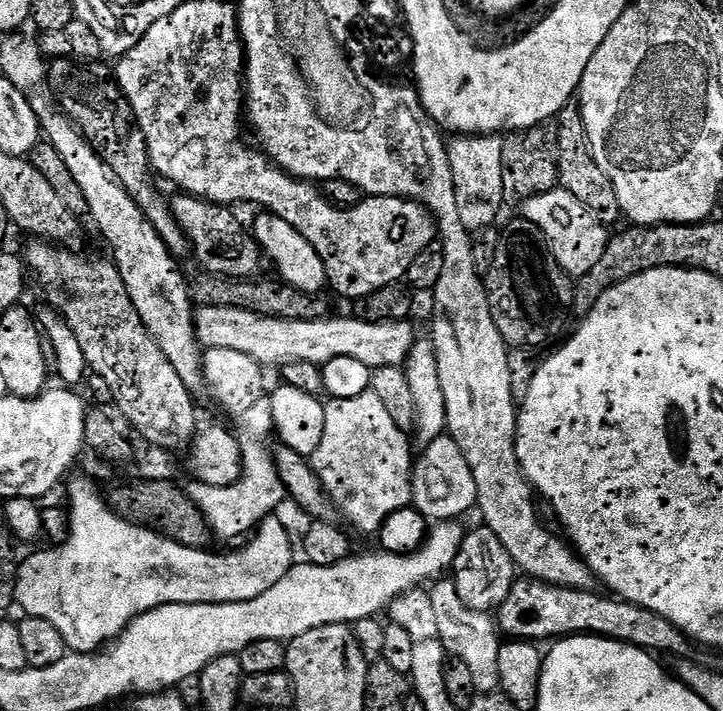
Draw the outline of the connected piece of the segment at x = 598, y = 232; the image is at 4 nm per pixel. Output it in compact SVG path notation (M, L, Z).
M557 186L553 192L530 198L522 206L522 216L523 219L534 222L534 226L538 226L538 230L548 241L548 251L570 277L579 278L590 274L602 254L606 254L610 239L609 229L602 222L598 222L598 218L594 218L594 214L590 214L590 210L582 206L582 202L578 202L574 194L564 188Z

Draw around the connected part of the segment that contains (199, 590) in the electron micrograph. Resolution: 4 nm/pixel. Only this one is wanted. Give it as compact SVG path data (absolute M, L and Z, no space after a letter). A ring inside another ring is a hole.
M73 475L67 481L68 496L72 499L72 512L70 508L70 527L66 535L59 541L57 548L44 548L41 552L36 552L33 556L28 556L19 565L16 574L16 604L21 608L21 613L30 616L41 616L46 618L54 626L58 626L58 634L66 642L66 646L74 652L99 652L105 644L116 639L128 623L135 617L146 614L155 608L161 608L167 604L233 604L234 602L246 602L250 598L258 598L258 594L266 594L274 582L282 582L282 578L294 567L292 560L292 540L288 537L288 532L282 525L276 524L271 528L271 523L265 522L255 529L254 535L247 541L245 548L240 548L237 552L228 552L225 556L215 556L212 550L201 550L198 548L187 548L184 544L179 544L177 540L160 530L153 530L143 524L134 524L124 516L119 516L113 512L111 503L107 499L100 497L100 488L92 480L87 480L84 476Z

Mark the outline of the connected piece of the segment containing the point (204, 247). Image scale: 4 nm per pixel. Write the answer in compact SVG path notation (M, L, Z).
M176 194L171 197L172 213L192 243L192 256L206 272L217 272L239 280L254 280L265 275L266 257L255 235L244 229L244 224L228 206L212 204L196 196Z

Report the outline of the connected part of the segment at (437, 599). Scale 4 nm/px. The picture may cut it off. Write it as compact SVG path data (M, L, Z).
M440 578L431 585L430 595L434 602L434 610L438 614L438 634L444 643L445 653L453 660L466 662L474 678L474 686L477 693L495 692L500 687L498 678L498 650L502 643L501 633L498 631L498 625L491 615L487 612L470 610L466 602L462 602L462 597L458 595L458 586L450 578Z

